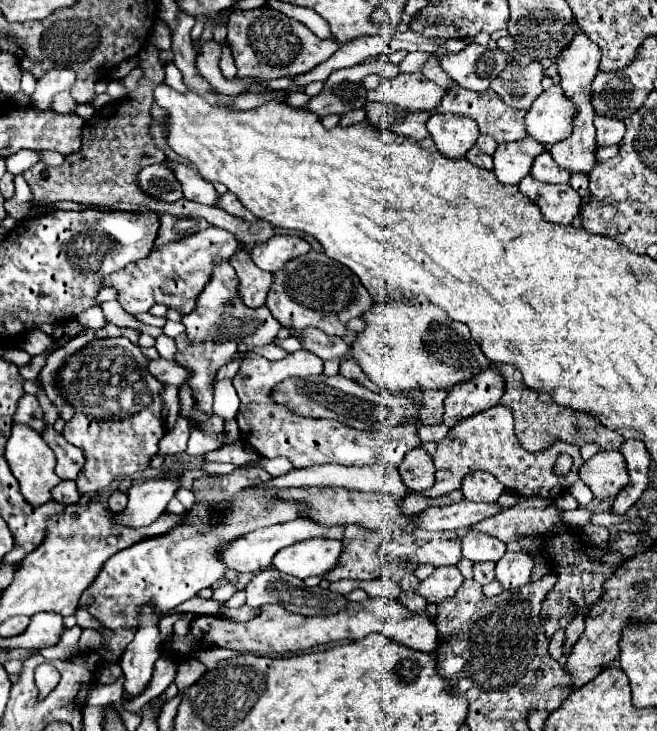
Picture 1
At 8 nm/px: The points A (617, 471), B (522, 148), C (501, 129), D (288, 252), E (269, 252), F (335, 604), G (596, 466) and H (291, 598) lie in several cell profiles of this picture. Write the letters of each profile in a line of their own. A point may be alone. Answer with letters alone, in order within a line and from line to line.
A G
B
C
D E
F H

